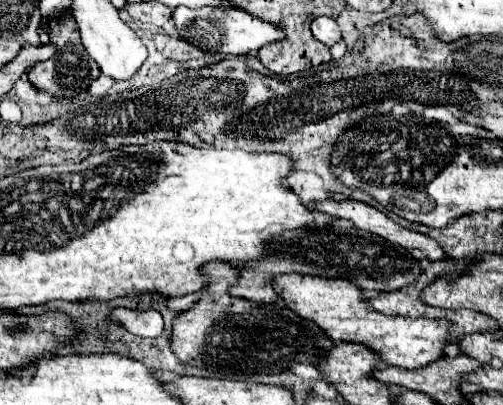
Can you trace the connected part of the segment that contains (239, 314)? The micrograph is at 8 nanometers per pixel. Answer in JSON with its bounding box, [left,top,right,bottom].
[171,261,327,379]

